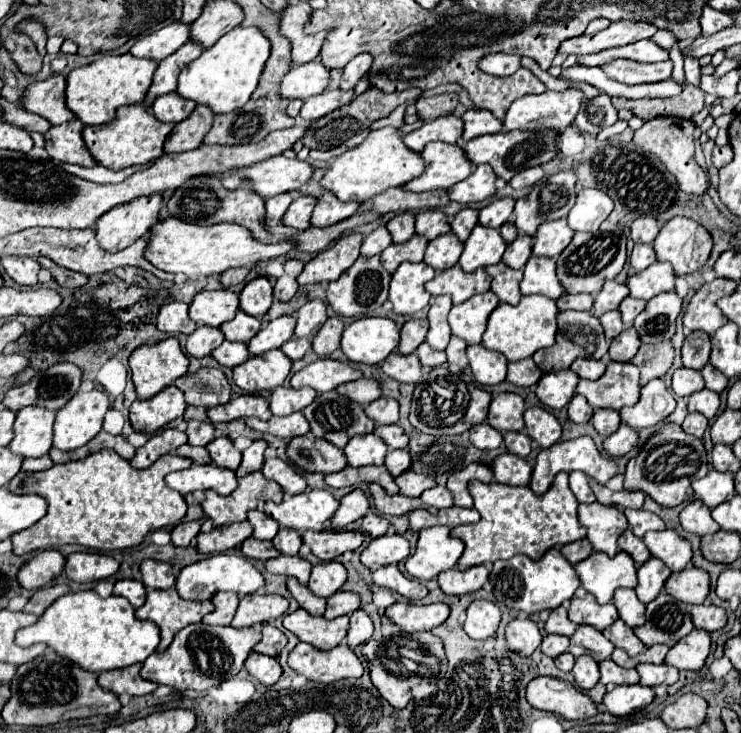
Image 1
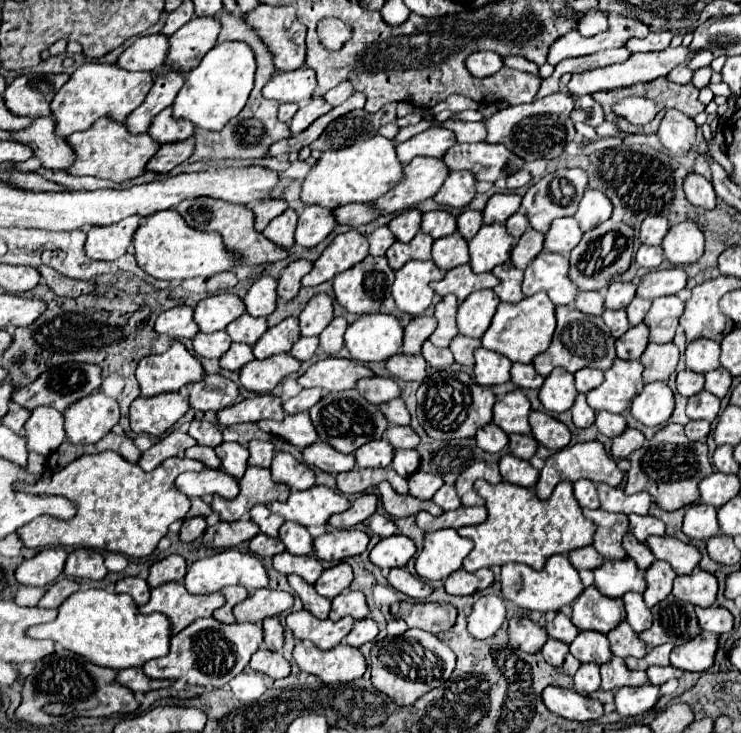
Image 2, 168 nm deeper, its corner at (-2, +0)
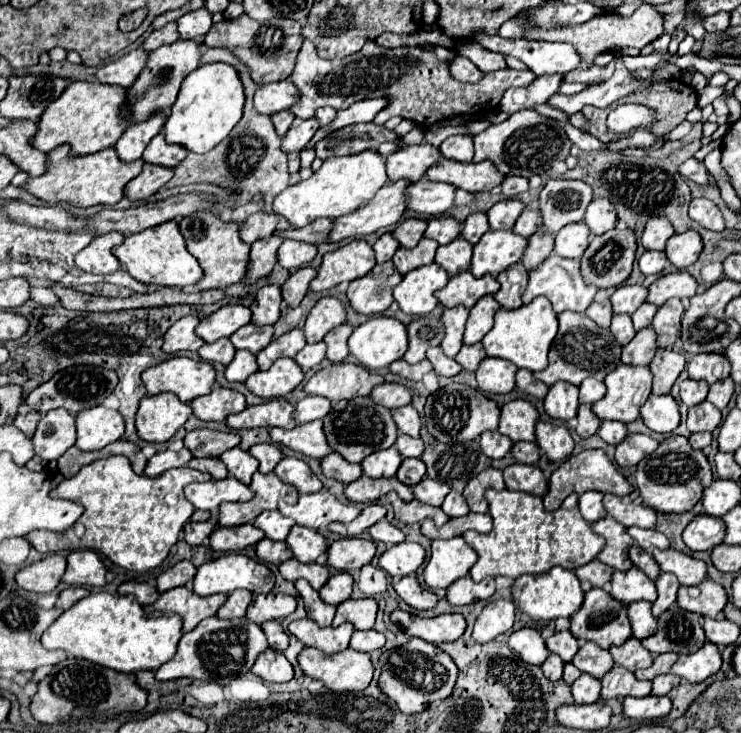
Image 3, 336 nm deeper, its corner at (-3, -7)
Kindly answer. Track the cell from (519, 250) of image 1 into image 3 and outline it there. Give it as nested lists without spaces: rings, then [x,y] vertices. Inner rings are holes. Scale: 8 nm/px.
[[[543,230],[535,232],[535,234],[529,238],[529,246],[527,246],[527,252],[525,252],[521,264],[523,264],[527,270],[537,268],[537,266],[553,252],[553,240],[555,240],[553,234],[547,234],[547,232],[543,232]]]

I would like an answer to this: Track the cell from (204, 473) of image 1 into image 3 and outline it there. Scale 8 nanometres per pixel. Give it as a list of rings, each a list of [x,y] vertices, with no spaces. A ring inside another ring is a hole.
[[[229,476],[225,480],[189,484],[185,488],[185,498],[197,510],[213,510],[223,502],[247,502],[253,498],[253,490],[243,482],[239,482],[237,478]]]

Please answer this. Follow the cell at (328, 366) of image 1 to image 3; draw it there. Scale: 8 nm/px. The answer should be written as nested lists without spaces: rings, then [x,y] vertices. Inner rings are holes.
[[[341,362],[317,370],[305,384],[305,392],[337,402],[351,400],[355,396],[369,396],[371,390],[383,382],[383,376],[367,370],[361,364]]]

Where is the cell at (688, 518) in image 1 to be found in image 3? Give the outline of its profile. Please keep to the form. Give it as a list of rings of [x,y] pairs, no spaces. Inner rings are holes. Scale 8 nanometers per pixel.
[[[699,514],[683,530],[683,542],[693,552],[705,552],[721,544],[723,534],[725,534],[725,524],[721,518]]]

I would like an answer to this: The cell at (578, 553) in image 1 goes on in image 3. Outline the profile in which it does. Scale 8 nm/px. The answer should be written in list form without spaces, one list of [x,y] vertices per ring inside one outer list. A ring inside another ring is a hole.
[[[591,560],[589,564],[585,564],[585,566],[577,568],[577,572],[575,572],[575,574],[579,576],[579,580],[581,580],[581,582],[583,582],[583,580],[587,580],[587,582],[591,582],[591,586],[601,588],[605,582],[609,582],[609,580],[611,580],[613,568],[609,568],[607,564],[599,562],[599,560]]]

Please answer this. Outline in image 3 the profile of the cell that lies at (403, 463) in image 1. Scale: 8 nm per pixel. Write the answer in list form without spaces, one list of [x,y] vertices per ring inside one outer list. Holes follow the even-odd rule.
[[[407,458],[397,470],[397,478],[407,486],[415,486],[425,476],[425,464],[421,458]]]

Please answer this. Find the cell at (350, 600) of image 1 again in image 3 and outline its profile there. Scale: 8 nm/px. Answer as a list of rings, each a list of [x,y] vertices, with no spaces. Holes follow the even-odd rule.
[[[371,598],[365,600],[345,600],[337,606],[337,614],[333,620],[333,626],[341,626],[343,622],[351,622],[357,630],[371,630],[377,616],[377,602]]]

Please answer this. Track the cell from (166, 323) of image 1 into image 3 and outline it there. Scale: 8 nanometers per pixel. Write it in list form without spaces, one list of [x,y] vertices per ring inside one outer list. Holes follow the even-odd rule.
[[[185,316],[179,322],[175,322],[163,338],[163,350],[167,354],[197,352],[203,346],[203,340],[195,334],[197,324],[199,324],[197,316]]]

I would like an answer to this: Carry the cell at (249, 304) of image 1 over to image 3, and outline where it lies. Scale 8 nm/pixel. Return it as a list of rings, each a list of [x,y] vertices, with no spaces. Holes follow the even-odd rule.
[[[267,284],[257,292],[255,302],[251,304],[253,312],[253,324],[255,326],[265,326],[265,324],[275,324],[279,320],[279,306],[281,306],[281,288]]]

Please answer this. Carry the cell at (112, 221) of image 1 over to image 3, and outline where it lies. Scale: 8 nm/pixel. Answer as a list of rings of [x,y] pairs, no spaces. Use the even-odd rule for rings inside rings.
[[[111,232],[111,234],[99,234],[91,240],[89,246],[85,246],[77,256],[75,264],[83,272],[91,274],[111,274],[121,268],[117,258],[113,258],[113,248],[123,242],[123,234]]]

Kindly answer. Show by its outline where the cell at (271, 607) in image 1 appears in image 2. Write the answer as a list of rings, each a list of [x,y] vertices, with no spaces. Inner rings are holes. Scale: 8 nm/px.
[[[258,589],[250,597],[246,597],[238,607],[234,607],[236,621],[262,623],[268,617],[276,617],[288,609],[292,609],[292,595],[286,591],[274,589]]]

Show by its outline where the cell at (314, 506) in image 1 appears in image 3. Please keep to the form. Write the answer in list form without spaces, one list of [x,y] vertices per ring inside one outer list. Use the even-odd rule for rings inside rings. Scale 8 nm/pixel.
[[[323,488],[315,494],[299,496],[299,502],[295,506],[289,506],[289,504],[281,502],[279,512],[283,516],[293,518],[301,526],[323,530],[331,522],[351,522],[351,520],[355,520],[361,514],[361,508],[357,504],[339,502],[327,488]]]

